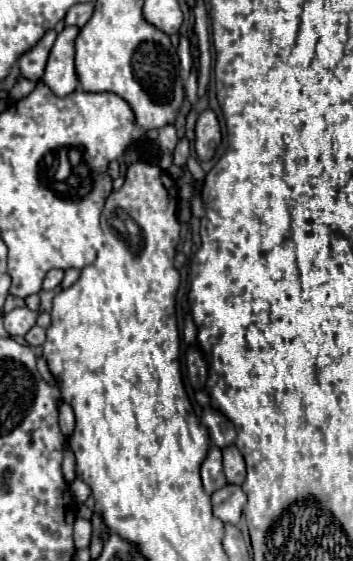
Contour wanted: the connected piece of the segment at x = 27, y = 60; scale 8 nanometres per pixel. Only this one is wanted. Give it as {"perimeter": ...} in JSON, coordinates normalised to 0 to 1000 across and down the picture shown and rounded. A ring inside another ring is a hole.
{"perimeter":[[[136,53],[125,61],[125,68],[79,96],[68,96],[57,103],[51,118],[57,118],[57,128],[68,139],[79,139],[79,143],[113,143],[119,139],[153,71],[159,71],[159,53]]]}

